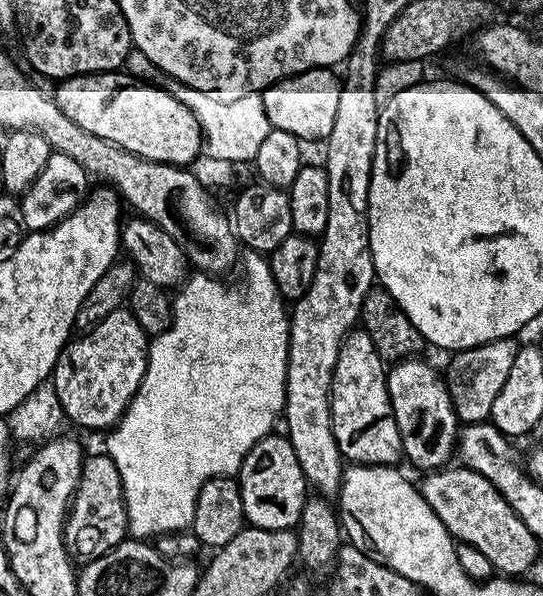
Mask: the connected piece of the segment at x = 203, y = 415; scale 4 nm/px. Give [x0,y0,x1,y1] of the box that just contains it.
[105,253,291,540]

